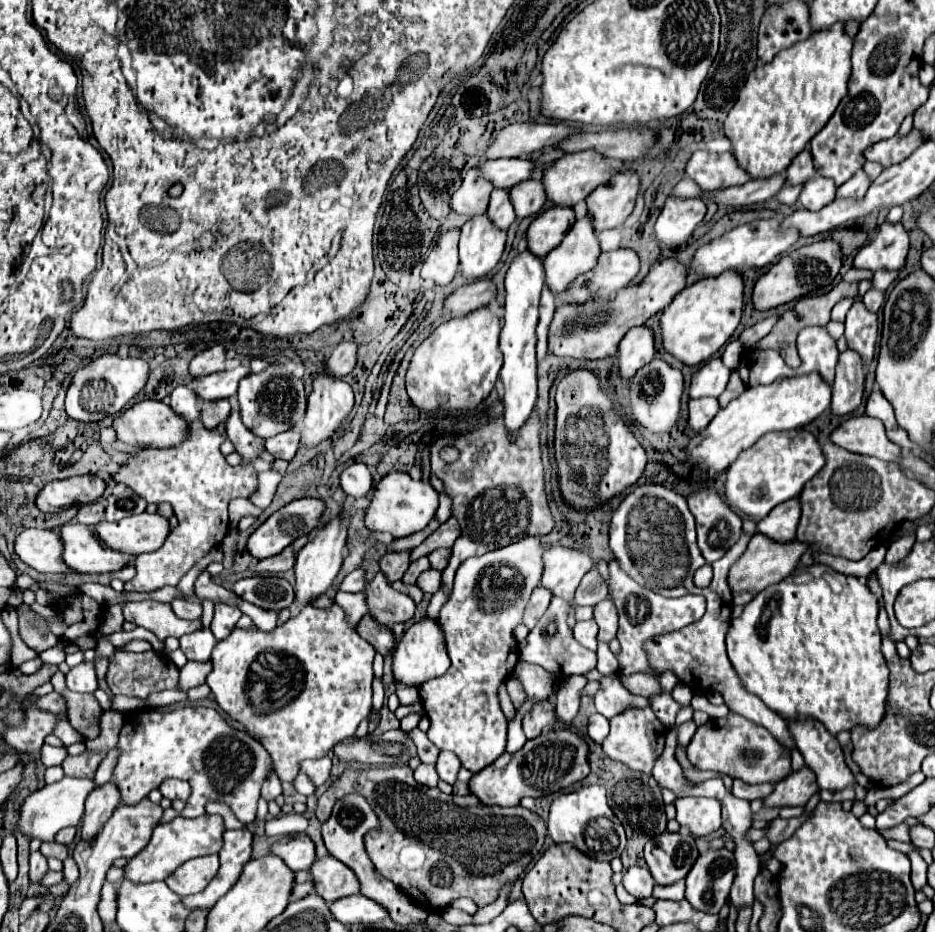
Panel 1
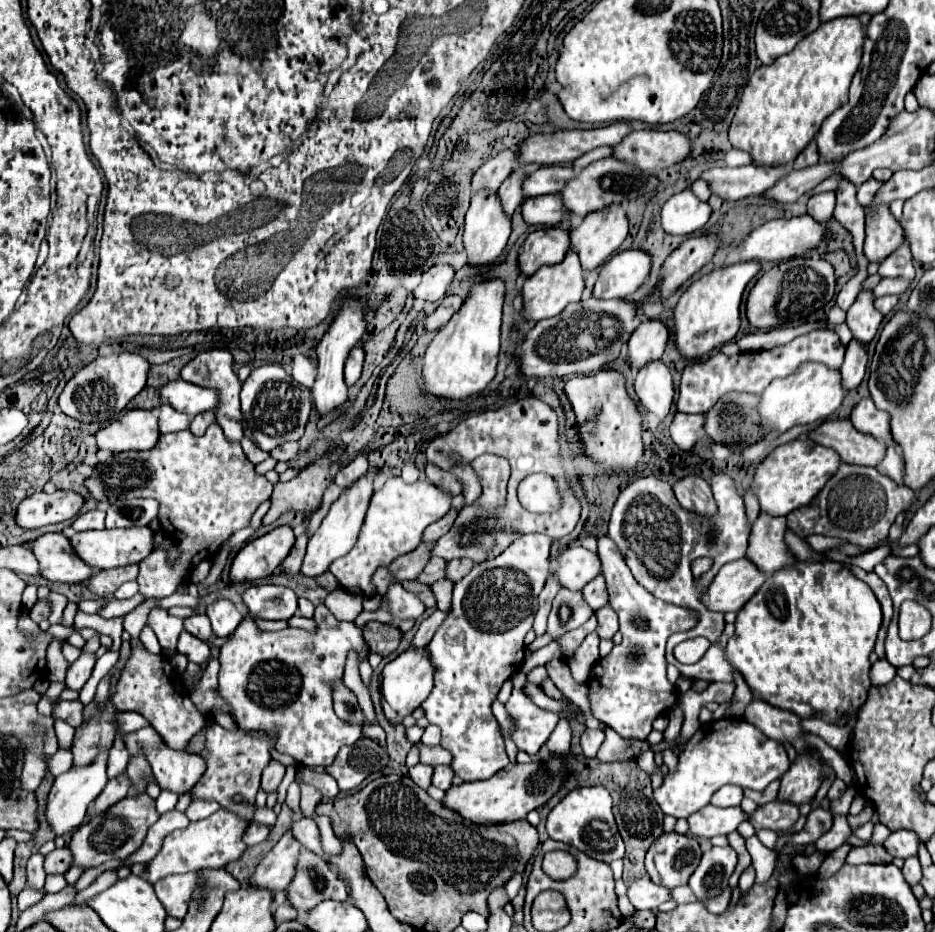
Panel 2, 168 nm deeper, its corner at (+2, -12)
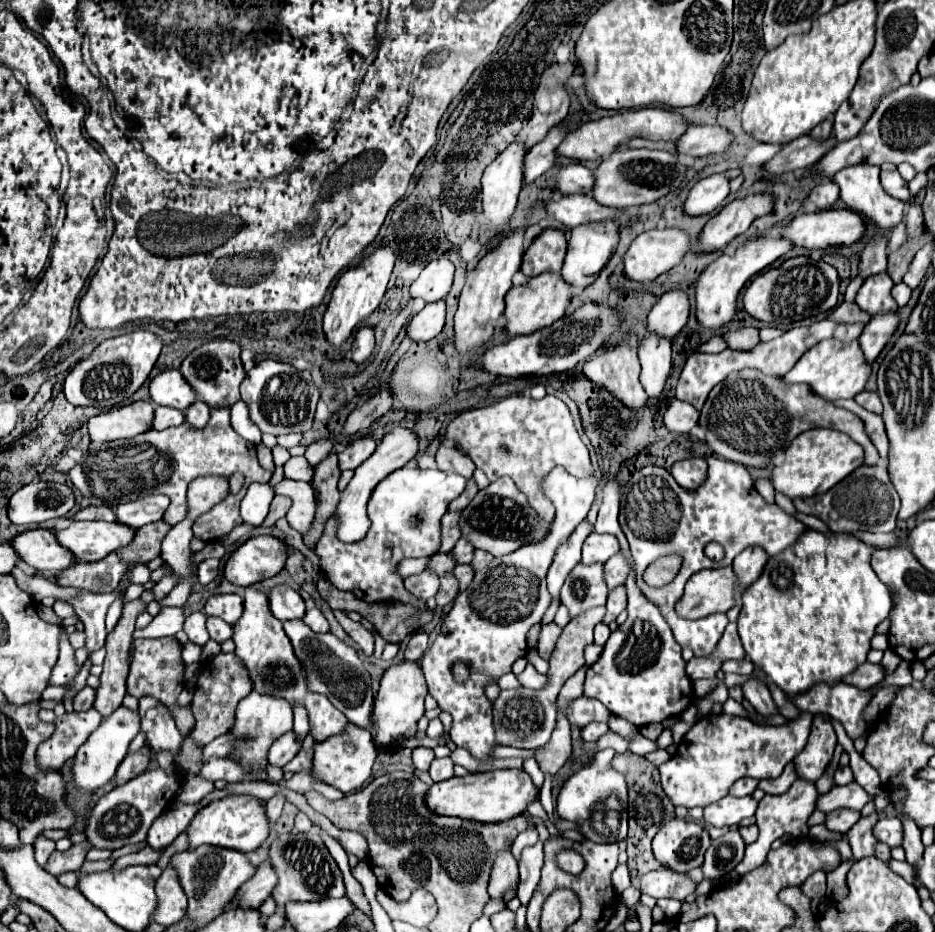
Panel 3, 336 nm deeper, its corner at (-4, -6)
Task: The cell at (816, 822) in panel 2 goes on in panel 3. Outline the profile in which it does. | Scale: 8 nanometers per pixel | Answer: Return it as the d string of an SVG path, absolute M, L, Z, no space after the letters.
M840 808L840 810L832 810L828 812L826 818L826 826L834 832L842 832L846 834L860 818L860 810L848 810L848 808Z

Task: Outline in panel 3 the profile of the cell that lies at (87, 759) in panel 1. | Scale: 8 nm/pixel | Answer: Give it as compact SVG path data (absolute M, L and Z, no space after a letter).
M140 598L138 600L132 600L132 602L126 602L124 604L124 610L122 610L122 618L118 620L116 628L106 636L106 658L104 658L104 672L100 676L102 684L100 688L96 690L96 702L94 702L94 708L102 714L102 716L108 716L110 712L114 712L120 704L122 704L122 698L126 694L126 676L128 676L128 652L130 652L130 646L132 646L132 632L134 632L134 622L138 618L138 614L142 614L146 610L146 602L142 602Z

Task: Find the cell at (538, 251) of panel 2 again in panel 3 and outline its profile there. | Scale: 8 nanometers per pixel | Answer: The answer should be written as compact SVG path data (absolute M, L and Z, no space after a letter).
M544 230L524 254L522 272L528 278L540 276L542 272L560 272L566 256L566 238L562 230Z

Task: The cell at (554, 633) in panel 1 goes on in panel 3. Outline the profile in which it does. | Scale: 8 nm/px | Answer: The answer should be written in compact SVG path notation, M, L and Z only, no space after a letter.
M576 564L562 586L562 604L568 606L570 618L580 616L588 608L604 606L608 586L604 582L604 564Z

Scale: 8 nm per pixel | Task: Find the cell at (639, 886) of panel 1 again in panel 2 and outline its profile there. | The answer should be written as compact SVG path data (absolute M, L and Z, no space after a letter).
M648 876L638 878L628 888L628 898L636 910L658 910L658 906L670 900L670 890L656 886Z

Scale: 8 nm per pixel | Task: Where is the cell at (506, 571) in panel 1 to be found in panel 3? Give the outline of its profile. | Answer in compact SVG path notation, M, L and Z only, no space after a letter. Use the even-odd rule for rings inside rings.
M556 468L550 476L546 476L544 492L546 492L546 497L552 500L554 506L556 506L556 520L552 522L552 528L550 528L550 534L546 536L546 540L542 540L538 544L522 546L522 548L518 548L516 552L512 552L508 556L496 558L484 570L478 570L474 580L472 580L472 584L464 592L460 592L458 598L454 600L454 606L448 612L448 616L444 618L444 624L442 624L442 628L440 628L432 648L424 654L426 656L426 664L424 664L424 658L420 660L422 672L426 674L428 692L436 698L438 706L442 710L450 712L452 718L454 718L452 720L452 730L450 730L452 740L456 742L456 746L466 748L478 760L490 758L490 750L496 746L494 726L492 726L492 702L486 698L484 686L490 684L490 682L496 682L498 676L508 674L512 670L512 664L518 658L526 656L526 650L528 650L528 646L526 646L526 632L534 624L542 622L542 616L544 616L544 612L548 610L548 606L552 602L552 596L546 590L546 572L548 572L548 568L552 564L554 552L556 552L558 544L562 540L566 540L566 536L570 536L570 532L576 528L576 524L586 518L586 514L588 514L588 510L590 510L590 506L594 502L594 488L596 488L596 484L598 484L598 478L596 478L594 470L586 478L574 478L562 468ZM456 660L472 664L470 666L470 678L464 684L458 684L452 678L450 666Z

